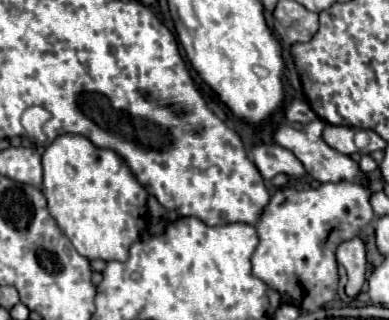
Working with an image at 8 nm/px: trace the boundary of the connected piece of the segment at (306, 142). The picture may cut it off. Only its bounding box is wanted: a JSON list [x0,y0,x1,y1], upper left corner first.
[273,118,363,184]

